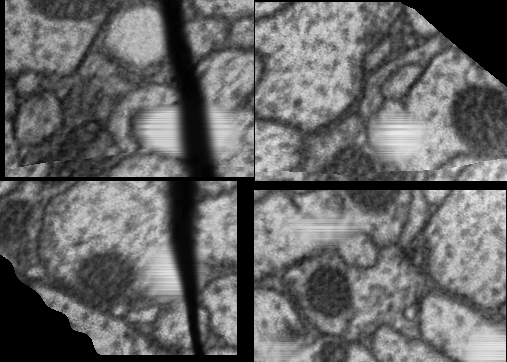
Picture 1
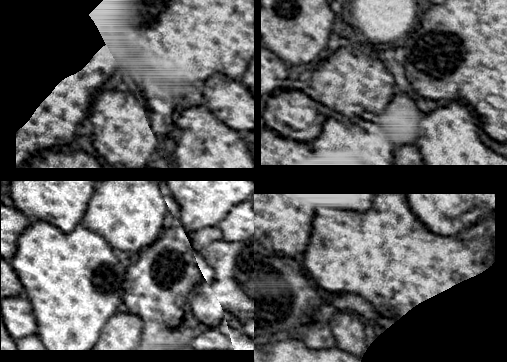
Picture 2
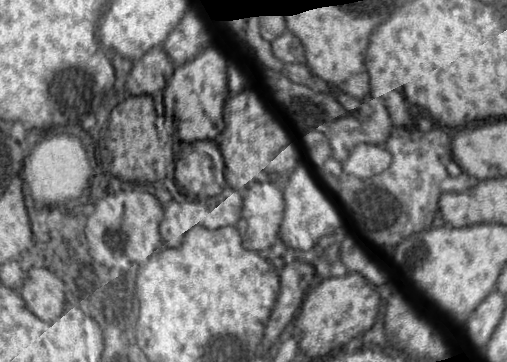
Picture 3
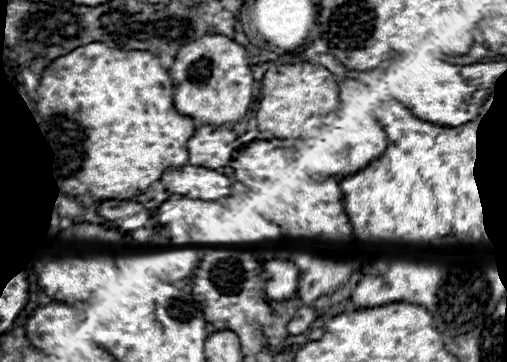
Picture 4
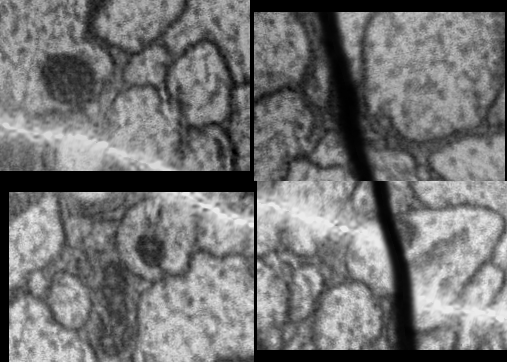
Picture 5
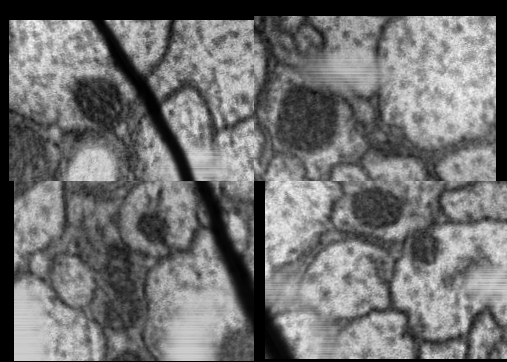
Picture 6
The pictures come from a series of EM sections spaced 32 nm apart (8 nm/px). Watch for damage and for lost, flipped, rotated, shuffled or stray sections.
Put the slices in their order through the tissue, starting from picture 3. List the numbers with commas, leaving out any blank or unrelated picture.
3, 1, 6, 5, 4, 2

